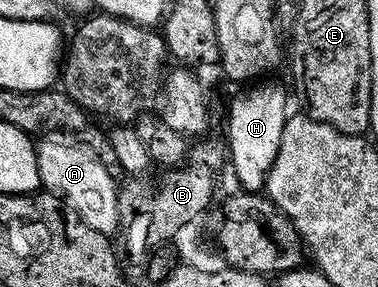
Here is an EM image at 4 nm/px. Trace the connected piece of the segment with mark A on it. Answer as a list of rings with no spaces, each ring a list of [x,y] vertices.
[[[62,138],[66,140],[38,140],[36,147],[38,149],[38,169],[42,179],[42,188],[51,192],[63,201],[69,211],[75,212],[83,222],[92,226],[92,230],[100,230],[100,234],[113,237],[114,231],[120,228],[118,209],[119,185],[114,185],[114,176],[111,169],[101,158],[95,154],[93,148],[79,142],[74,138]]]

